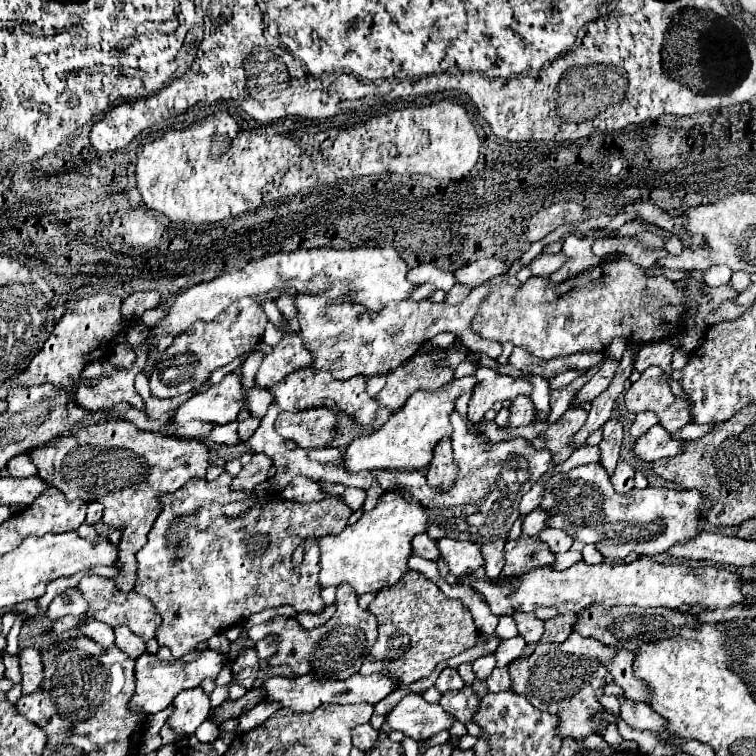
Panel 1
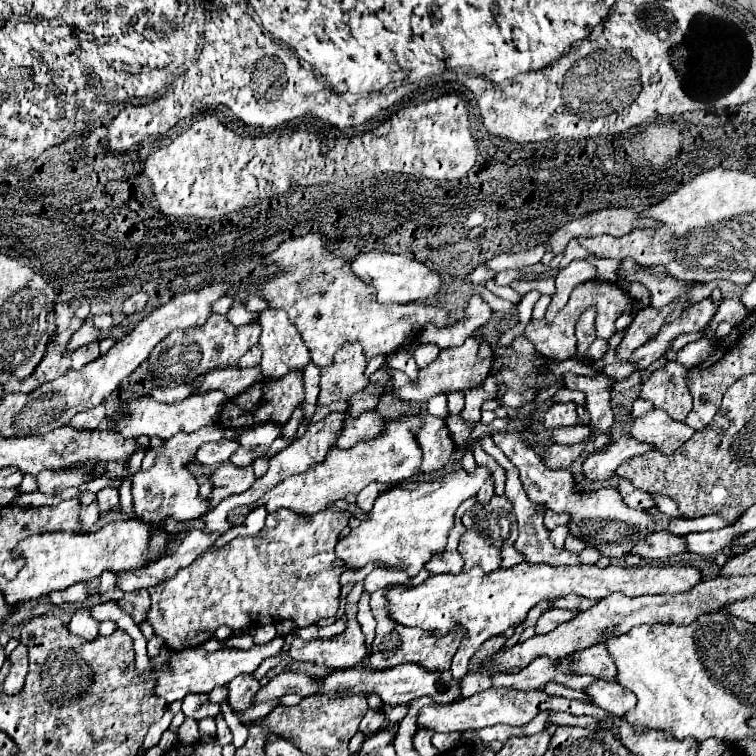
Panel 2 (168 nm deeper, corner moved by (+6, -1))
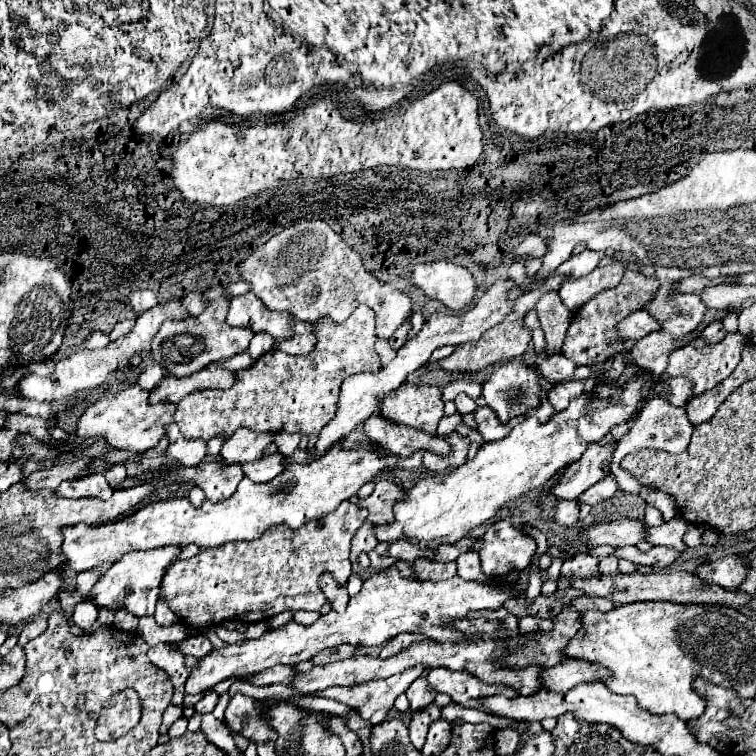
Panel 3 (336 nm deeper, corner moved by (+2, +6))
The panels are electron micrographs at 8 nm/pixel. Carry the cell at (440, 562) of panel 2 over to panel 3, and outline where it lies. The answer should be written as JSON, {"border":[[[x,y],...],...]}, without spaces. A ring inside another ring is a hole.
{"border":[[[467,551],[457,557],[457,575],[465,581],[479,581],[479,583],[499,583],[495,575],[485,575],[481,571],[481,561],[477,551]]]}

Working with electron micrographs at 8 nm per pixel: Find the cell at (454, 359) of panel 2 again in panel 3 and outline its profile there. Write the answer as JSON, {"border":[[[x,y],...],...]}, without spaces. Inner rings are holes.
{"border":[[[551,275],[551,279],[547,279],[547,283],[543,287],[539,287],[539,291],[533,291],[531,295],[523,295],[523,299],[519,299],[519,303],[515,305],[515,311],[511,315],[507,315],[503,323],[499,323],[493,329],[489,329],[487,333],[483,333],[479,341],[459,345],[453,351],[453,355],[439,361],[439,367],[443,367],[445,371],[471,371],[471,373],[477,373],[477,371],[483,371],[487,367],[493,367],[495,363],[505,363],[505,361],[509,361],[513,357],[523,355],[527,351],[527,347],[529,347],[529,341],[531,341],[531,331],[525,327],[525,315],[531,309],[535,309],[537,301],[541,299],[543,293],[559,291],[561,283],[567,281],[567,279],[569,279],[569,275]]]}

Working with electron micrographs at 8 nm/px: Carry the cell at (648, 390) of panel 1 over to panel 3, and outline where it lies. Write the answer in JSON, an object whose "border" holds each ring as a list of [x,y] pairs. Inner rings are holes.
{"border":[[[729,333],[721,343],[717,345],[709,345],[703,341],[703,337],[695,337],[693,341],[685,343],[683,347],[675,349],[669,355],[669,367],[667,367],[667,375],[669,377],[679,377],[679,375],[687,375],[693,379],[695,389],[693,395],[701,395],[707,389],[713,389],[717,383],[721,383],[727,375],[731,375],[731,371],[735,369],[735,365],[741,361],[741,351],[743,351],[743,341],[747,343],[747,337],[741,333]]]}

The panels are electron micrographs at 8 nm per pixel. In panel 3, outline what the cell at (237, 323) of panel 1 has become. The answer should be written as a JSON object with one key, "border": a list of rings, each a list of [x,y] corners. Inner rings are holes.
{"border":[[[217,299],[209,303],[199,315],[185,317],[179,321],[167,319],[167,323],[163,323],[161,329],[157,331],[151,345],[151,355],[155,363],[165,367],[175,377],[185,377],[191,375],[193,371],[207,367],[209,363],[223,363],[233,355],[247,351],[247,345],[255,333],[245,327],[227,325],[225,317],[227,317],[227,299]]]}

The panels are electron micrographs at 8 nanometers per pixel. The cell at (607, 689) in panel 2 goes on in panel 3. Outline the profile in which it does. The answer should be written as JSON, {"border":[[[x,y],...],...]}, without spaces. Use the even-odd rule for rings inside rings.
{"border":[[[565,659],[555,667],[547,667],[543,673],[543,687],[547,691],[567,691],[579,683],[601,681],[607,675],[607,669],[599,663],[591,663],[585,659]]]}

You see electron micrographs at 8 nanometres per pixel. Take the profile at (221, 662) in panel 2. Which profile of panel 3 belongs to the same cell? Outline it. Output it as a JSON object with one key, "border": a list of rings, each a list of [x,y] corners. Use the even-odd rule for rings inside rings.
{"border":[[[389,567],[385,573],[373,575],[363,583],[361,593],[351,597],[347,611],[339,615],[337,611],[329,611],[327,615],[321,615],[313,625],[301,625],[297,621],[291,621],[279,629],[269,629],[259,639],[241,641],[235,645],[225,645],[221,649],[213,649],[207,657],[199,661],[199,667],[191,671],[185,693],[201,693],[211,689],[215,683],[235,677],[235,675],[255,675],[269,667],[275,667],[279,663],[297,665],[301,661],[313,659],[319,651],[339,647],[343,643],[351,645],[363,645],[363,647],[379,647],[387,643],[387,639],[399,635],[399,633],[423,633],[429,639],[435,641],[469,641],[467,635],[459,635],[459,631],[451,631],[451,627],[439,627],[439,619],[443,615],[451,619],[465,619],[469,611],[483,611],[483,609],[501,609],[503,603],[511,597],[517,597],[517,593],[527,589],[529,583],[529,569],[527,571],[511,571],[503,575],[513,585],[485,585],[475,581],[465,581],[461,577],[453,577],[447,581],[413,581],[403,579],[397,571],[397,567]]]}

